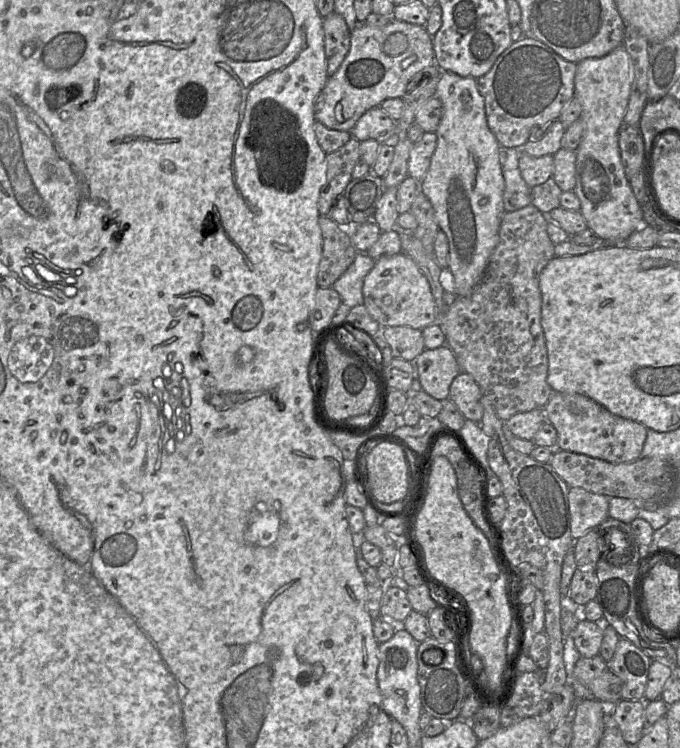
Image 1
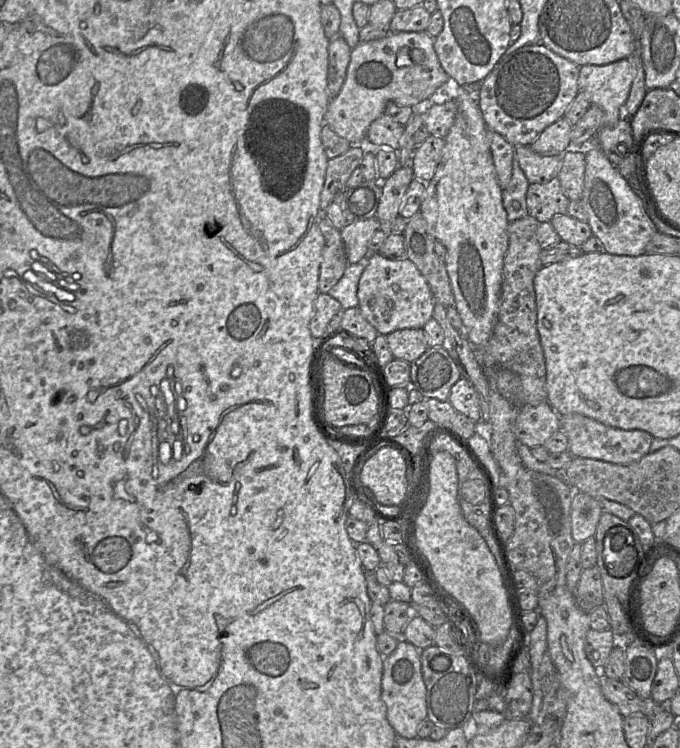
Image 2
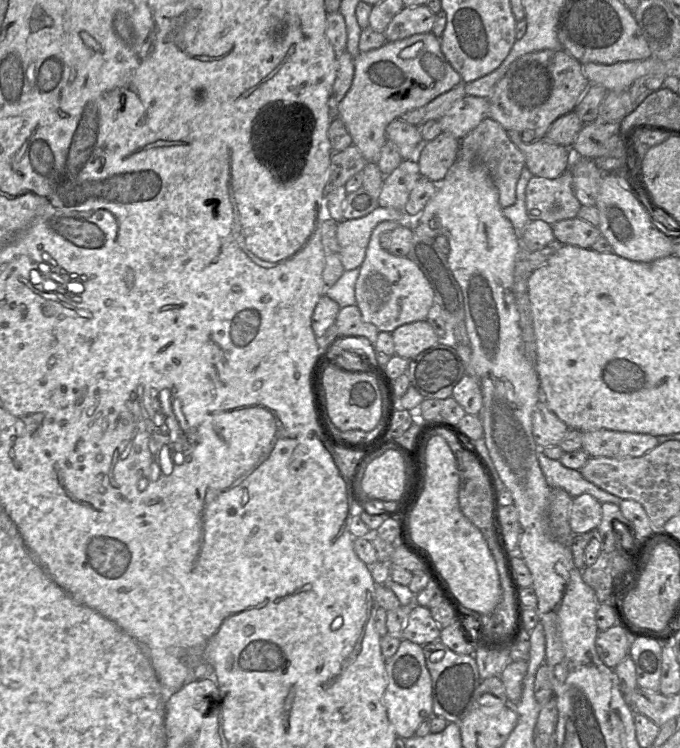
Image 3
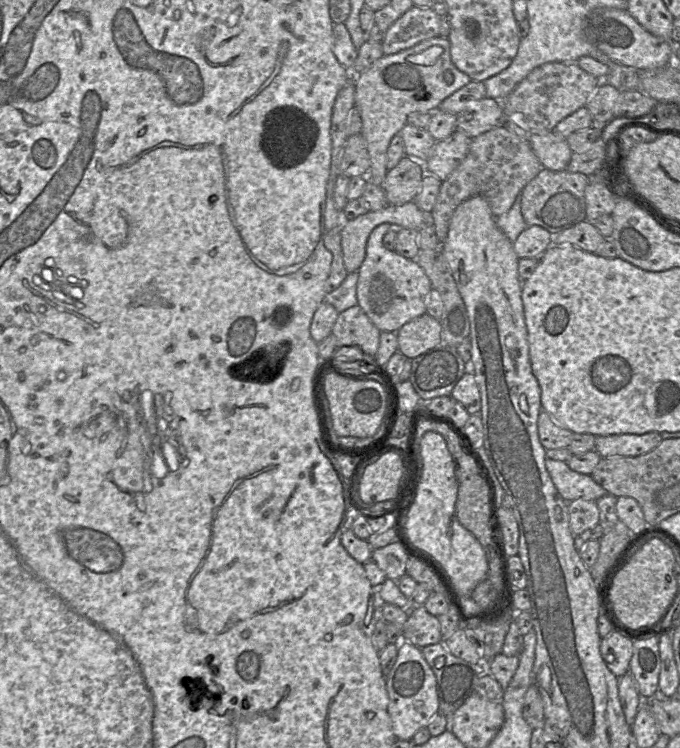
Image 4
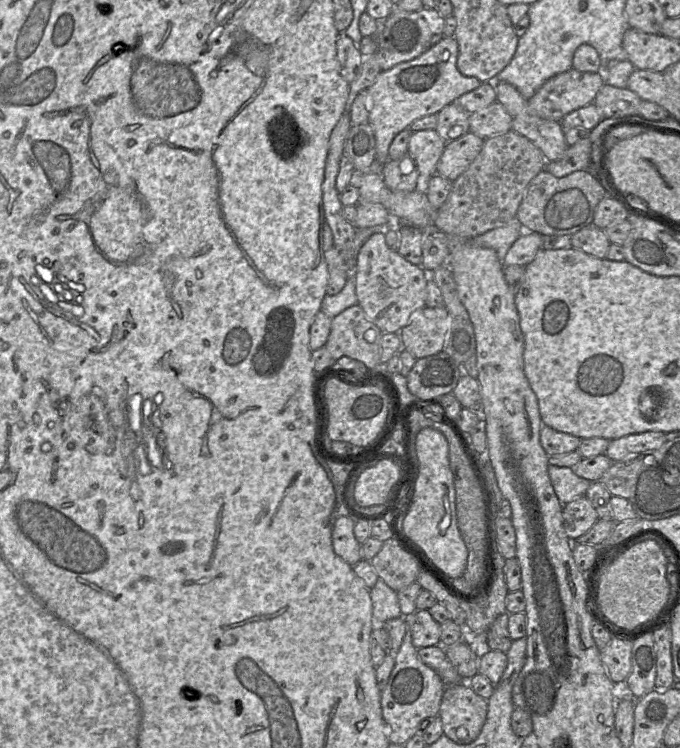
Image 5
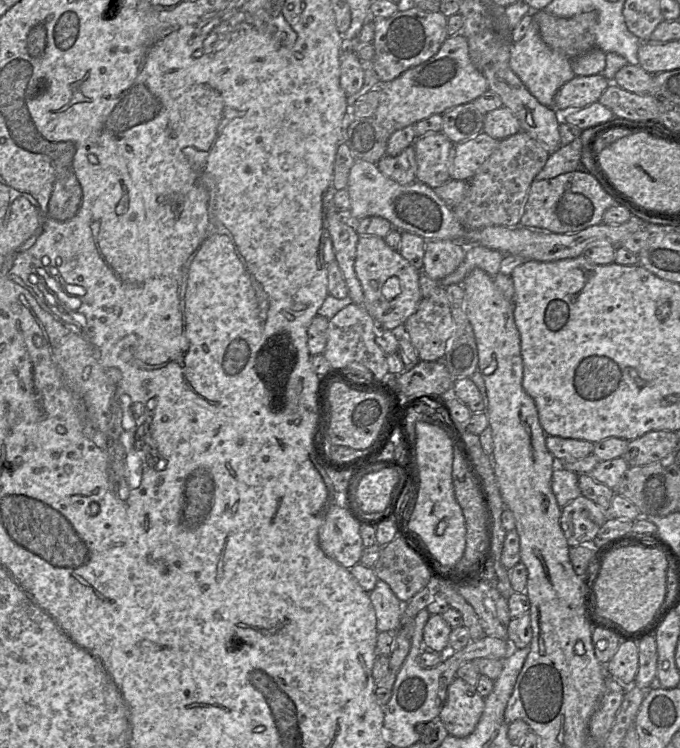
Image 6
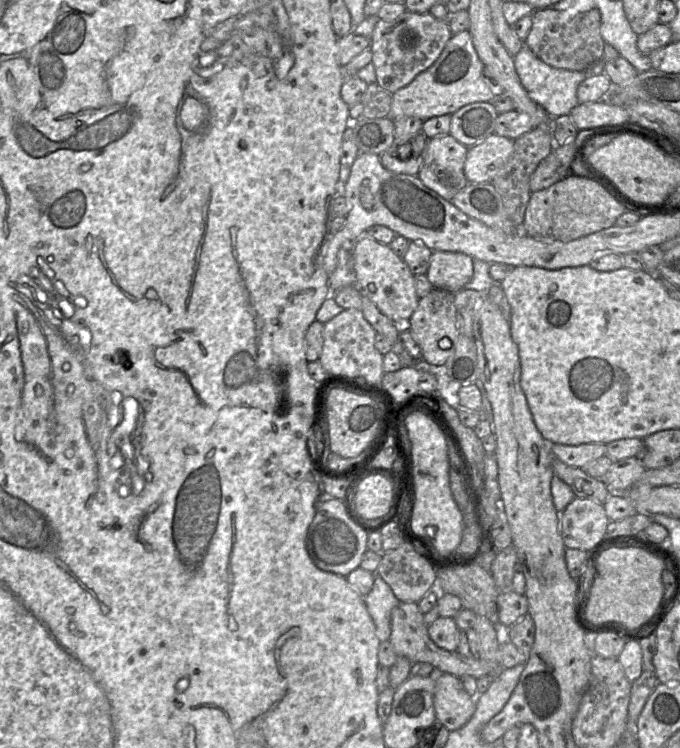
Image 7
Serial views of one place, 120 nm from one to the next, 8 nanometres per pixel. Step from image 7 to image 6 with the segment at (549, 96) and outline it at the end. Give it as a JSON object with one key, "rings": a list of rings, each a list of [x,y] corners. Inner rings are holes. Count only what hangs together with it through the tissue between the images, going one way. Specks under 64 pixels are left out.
{"rings":[[[533,20],[524,37],[512,44],[509,66],[529,92],[543,105],[553,107],[557,91],[575,77],[571,59],[552,50],[542,40],[537,23]]]}

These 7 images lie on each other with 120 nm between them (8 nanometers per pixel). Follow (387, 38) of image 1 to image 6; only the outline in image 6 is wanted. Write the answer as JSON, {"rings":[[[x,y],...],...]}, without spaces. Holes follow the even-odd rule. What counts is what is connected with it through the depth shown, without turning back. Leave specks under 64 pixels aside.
{"rings":[[[461,33],[449,36],[438,52],[426,62],[408,69],[390,82],[380,83],[377,88],[380,91],[380,103],[374,118],[389,134],[406,126],[415,125],[433,114],[442,115],[455,106],[472,102],[489,89],[484,74],[472,63],[468,42]]]}

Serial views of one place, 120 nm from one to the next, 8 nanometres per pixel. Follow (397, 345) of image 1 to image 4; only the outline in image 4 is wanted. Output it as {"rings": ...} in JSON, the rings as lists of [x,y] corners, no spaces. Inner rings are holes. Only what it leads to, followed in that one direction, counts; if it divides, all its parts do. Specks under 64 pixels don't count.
{"rings":[[[428,313],[395,335],[398,336],[401,355],[409,360],[416,360],[443,344],[441,323]]]}

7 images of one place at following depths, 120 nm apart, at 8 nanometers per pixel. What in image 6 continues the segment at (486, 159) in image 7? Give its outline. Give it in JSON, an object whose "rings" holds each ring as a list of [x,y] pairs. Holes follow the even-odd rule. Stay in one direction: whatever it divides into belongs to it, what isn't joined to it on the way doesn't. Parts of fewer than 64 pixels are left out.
{"rings":[[[483,131],[472,139],[455,144],[450,163],[450,178],[469,181],[498,144],[499,140]]]}

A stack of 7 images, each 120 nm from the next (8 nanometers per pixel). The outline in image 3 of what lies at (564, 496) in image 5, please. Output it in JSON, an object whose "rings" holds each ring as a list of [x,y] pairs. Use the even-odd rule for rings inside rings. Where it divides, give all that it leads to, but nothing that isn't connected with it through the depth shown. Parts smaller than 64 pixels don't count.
{"rings":[[[540,448],[537,457],[542,472],[552,488],[562,488],[573,498],[582,494],[590,494],[601,503],[607,501],[620,505],[623,501],[586,480],[579,470],[565,467],[559,460],[546,457]]]}

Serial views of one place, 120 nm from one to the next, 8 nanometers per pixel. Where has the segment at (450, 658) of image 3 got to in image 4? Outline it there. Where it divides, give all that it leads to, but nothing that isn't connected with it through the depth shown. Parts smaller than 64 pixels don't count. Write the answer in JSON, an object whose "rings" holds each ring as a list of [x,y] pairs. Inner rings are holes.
{"rings":[[[443,642],[425,646],[421,650],[436,677],[439,712],[450,718],[474,692],[475,682],[486,671],[485,666],[473,665],[454,656]]]}

